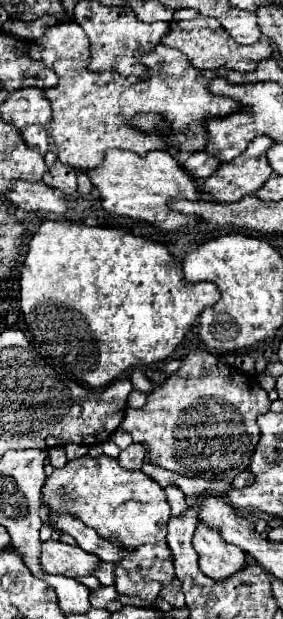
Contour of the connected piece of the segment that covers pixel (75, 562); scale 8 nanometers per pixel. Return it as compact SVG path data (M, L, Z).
M53 539L41 543L41 569L49 575L65 575L65 577L91 575L97 563L99 563L97 555L85 553L77 545L73 547Z

